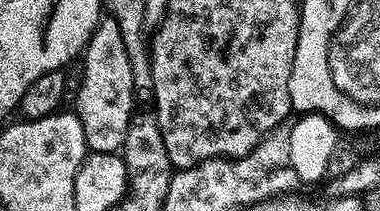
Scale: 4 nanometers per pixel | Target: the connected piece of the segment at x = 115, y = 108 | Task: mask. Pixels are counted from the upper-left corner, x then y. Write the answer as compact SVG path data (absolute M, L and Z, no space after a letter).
M104 16L99 20L81 62L82 83L78 86L78 99L72 110L84 128L87 151L95 154L119 153L136 113L136 95L132 60L128 60L128 48L124 48L124 36L120 36L120 24L114 18Z

